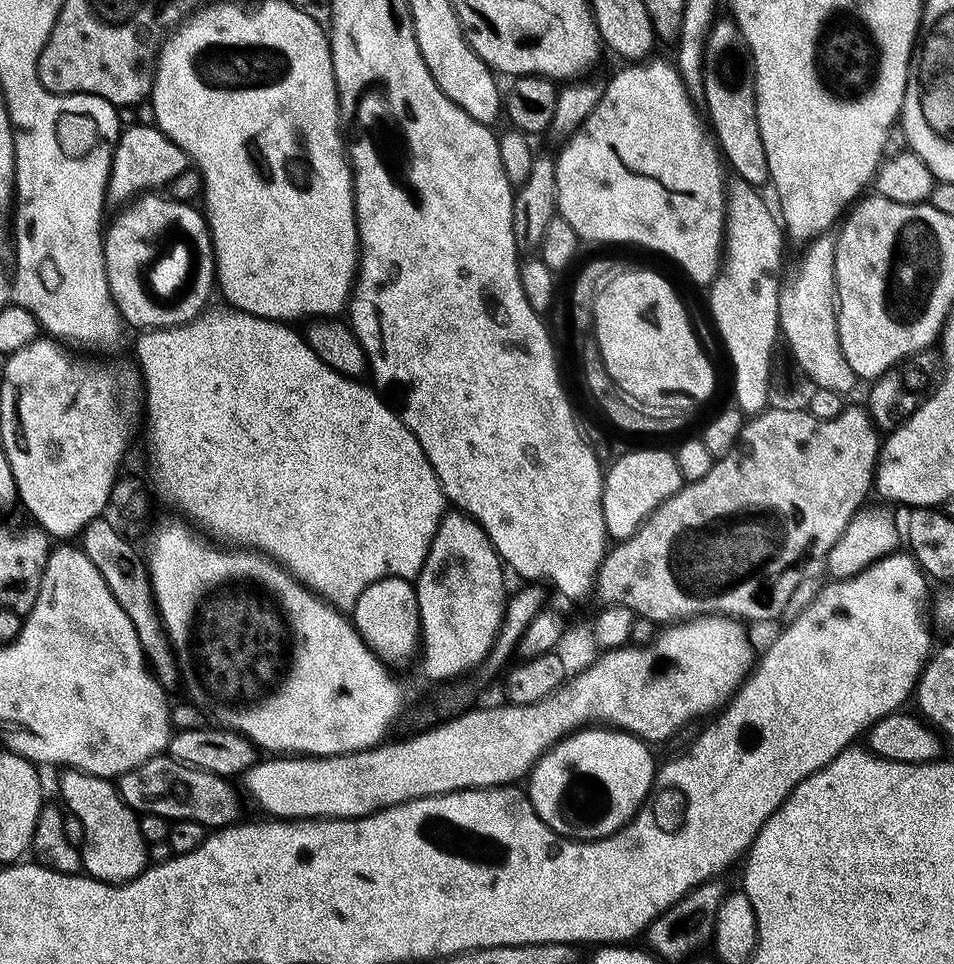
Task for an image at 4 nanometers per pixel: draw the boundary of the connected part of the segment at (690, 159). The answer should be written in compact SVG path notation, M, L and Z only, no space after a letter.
M648 58L643 62L629 63L612 81L604 84L604 93L594 106L590 118L584 120L576 133L563 145L560 156L555 157L557 172L556 207L560 217L570 222L579 239L597 240L600 244L641 244L644 248L653 248L664 256L669 256L696 284L711 285L722 267L722 249L724 247L724 213L726 211L726 173L719 147L710 135L707 127L700 128L702 116L696 113L697 105L688 97L686 86L675 63Z

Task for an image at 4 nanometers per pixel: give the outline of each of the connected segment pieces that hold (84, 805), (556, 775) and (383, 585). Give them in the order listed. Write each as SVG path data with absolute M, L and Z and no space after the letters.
M77 768L61 771L60 796L71 815L82 818L84 842L79 845L83 871L94 880L124 884L149 867L148 845L142 838L140 816L120 797L119 787L111 779L91 776Z
M585 726L574 731L560 740L544 755L535 768L532 769L526 780L526 791L528 797L532 800L532 805L537 814L542 818L542 822L546 822L546 826L550 826L553 832L558 836L569 836L571 840L601 840L604 836L613 836L617 830L624 827L637 812L645 800L648 799L654 788L656 779L657 761L652 761L652 752L647 743L641 740L639 736L632 736L629 732L621 732L619 728L611 726Z
M383 576L378 582L366 586L358 602L350 609L350 619L365 644L389 665L395 666L412 655L417 655L422 644L420 614L422 600L413 581L397 576Z

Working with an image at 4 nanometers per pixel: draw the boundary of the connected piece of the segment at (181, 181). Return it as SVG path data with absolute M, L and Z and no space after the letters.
M151 123L148 124L136 124L133 128L125 127L123 131L120 133L120 139L116 141L116 152L112 155L112 169L110 170L110 174L108 175L108 194L107 199L109 201L112 200L128 200L131 198L139 197L141 194L151 193L153 190L160 190L156 188L164 188L167 184L172 184L171 195L180 201L191 201L193 198L192 195L199 193L201 191L202 185L200 183L200 174L196 171L195 167L190 166L190 158L185 154L183 150L180 149L176 143L170 138L166 138L166 134L163 132L161 128L157 128L153 126Z

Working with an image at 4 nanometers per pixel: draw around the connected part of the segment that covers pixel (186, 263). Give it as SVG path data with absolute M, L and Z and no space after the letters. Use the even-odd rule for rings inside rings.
M203 211L197 216L192 212L184 212L184 225L178 230L150 234L152 228L144 228L148 238L156 240L154 246L168 246L168 254L177 256L176 261L157 258L146 268L146 278L138 280L130 274L126 276L126 262L136 258L136 219L131 214L117 224L109 223L104 232L104 261L106 262L106 278L110 286L113 302L118 306L120 319L125 325L136 327L136 330L151 330L153 328L176 328L179 324L188 324L196 319L201 312L209 307L208 299L214 296L216 284L216 255L212 249L212 233L208 231L207 219ZM126 246L130 246L126 254ZM168 260L168 261L164 261Z

